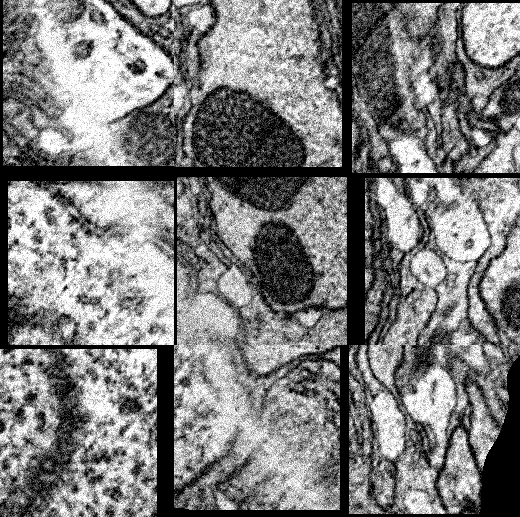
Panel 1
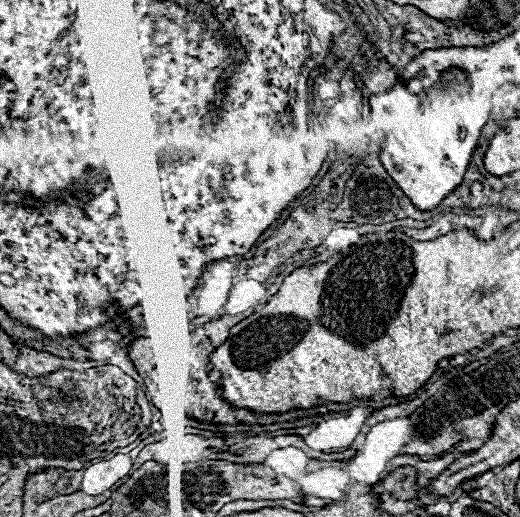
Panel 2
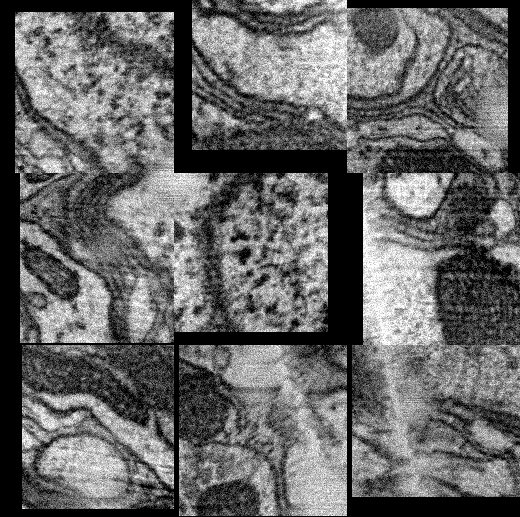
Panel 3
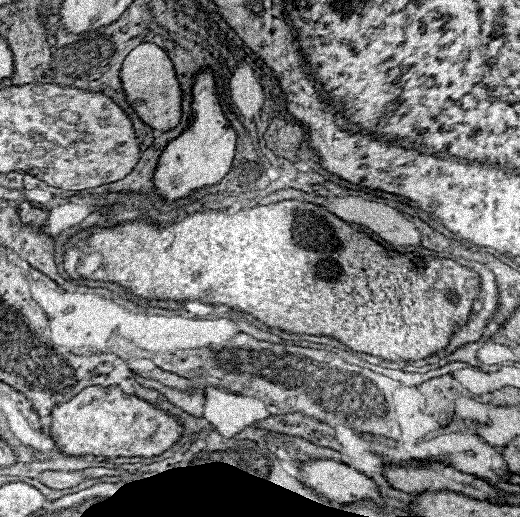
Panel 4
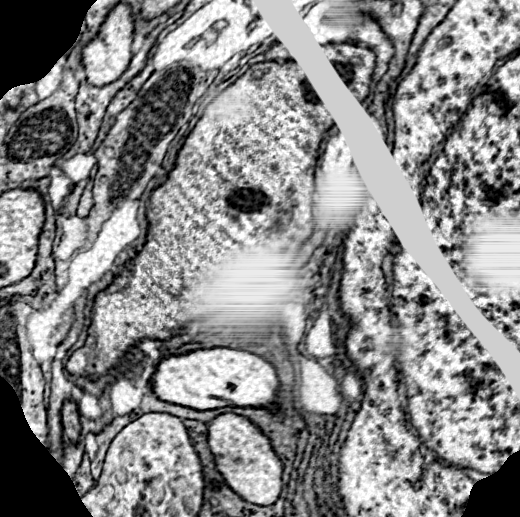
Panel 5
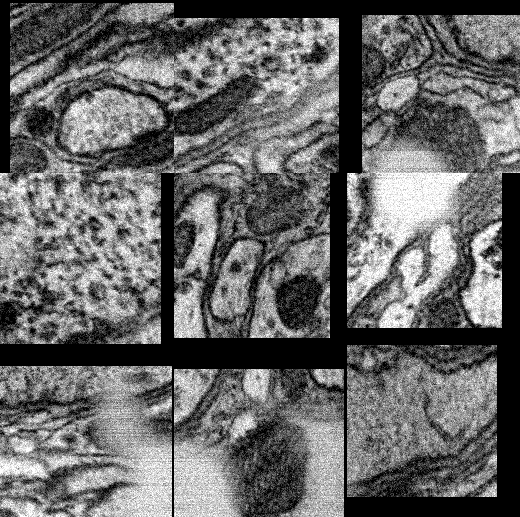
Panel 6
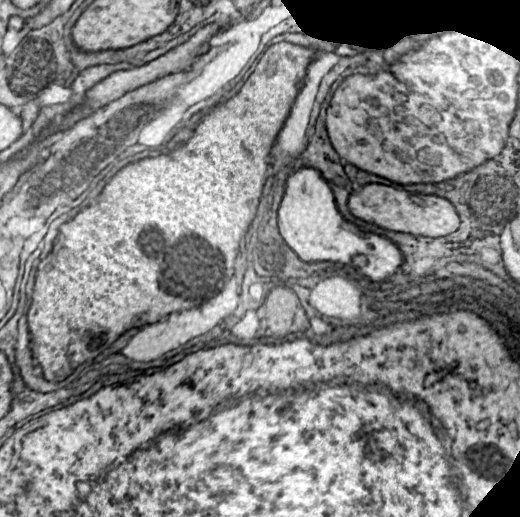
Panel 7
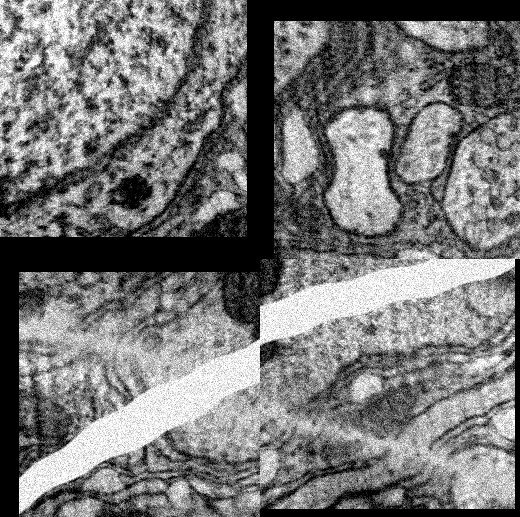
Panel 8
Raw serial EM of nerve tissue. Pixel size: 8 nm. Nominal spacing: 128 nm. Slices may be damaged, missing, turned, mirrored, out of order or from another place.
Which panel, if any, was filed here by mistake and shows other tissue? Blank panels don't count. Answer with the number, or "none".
none

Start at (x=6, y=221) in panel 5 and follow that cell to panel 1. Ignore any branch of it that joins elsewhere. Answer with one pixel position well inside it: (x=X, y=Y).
(x=497, y=22)

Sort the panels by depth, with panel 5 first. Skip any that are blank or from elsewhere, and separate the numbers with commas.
5, 4, 7, 8, 6, 3, 2, 1

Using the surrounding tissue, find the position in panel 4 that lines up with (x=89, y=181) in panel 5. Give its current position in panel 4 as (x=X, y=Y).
(x=248, y=398)

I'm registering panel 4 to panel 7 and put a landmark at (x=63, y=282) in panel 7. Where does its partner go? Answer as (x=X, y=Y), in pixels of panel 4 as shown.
(x=401, y=326)

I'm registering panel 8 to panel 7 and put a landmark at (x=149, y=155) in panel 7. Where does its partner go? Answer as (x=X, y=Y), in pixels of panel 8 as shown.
(x=344, y=379)

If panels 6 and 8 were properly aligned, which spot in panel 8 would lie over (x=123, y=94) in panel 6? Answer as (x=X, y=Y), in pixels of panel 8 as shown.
(x=494, y=455)

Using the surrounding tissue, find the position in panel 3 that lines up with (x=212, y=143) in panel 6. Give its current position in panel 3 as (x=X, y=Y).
(x=475, y=28)

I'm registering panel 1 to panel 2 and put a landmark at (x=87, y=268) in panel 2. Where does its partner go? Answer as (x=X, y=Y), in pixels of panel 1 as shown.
(x=185, y=398)

